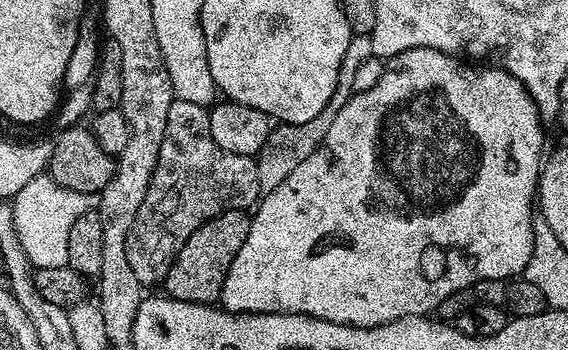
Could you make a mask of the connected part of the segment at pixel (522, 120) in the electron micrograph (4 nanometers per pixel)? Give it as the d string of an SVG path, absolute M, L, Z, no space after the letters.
M409 48L405 52L401 52L396 58L390 59L384 65L381 80L377 80L377 84L373 84L373 88L360 94L352 93L351 99L333 116L333 124L329 124L327 135L323 137L323 143L308 158L301 160L301 164L297 164L297 168L293 168L293 172L289 172L289 176L285 176L285 180L281 180L281 184L277 184L277 188L273 188L273 192L263 194L260 197L250 215L249 236L245 236L245 244L241 244L241 252L237 252L237 256L233 256L233 264L229 264L225 284L219 293L218 301L221 303L222 309L227 310L230 314L304 314L310 318L320 318L346 326L380 326L402 318L421 318L430 315L437 310L441 300L452 295L453 292L457 292L458 289L474 288L477 280L489 280L490 278L510 280L522 275L529 262L529 256L533 252L535 222L533 217L531 218L531 210L533 214L537 206L539 171L545 161L543 126L545 126L545 122L539 116L537 104L531 99L529 92L521 84L521 80L517 80L517 76L513 76L508 70L501 70L494 64L472 64L470 61L460 60L454 54L446 54L433 48Z

